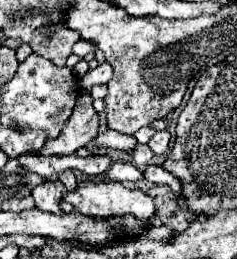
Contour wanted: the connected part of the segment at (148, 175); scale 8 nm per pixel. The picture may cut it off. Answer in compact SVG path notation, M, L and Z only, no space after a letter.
M154 164L146 166L144 168L144 178L148 182L154 182L154 184L166 184L166 186L172 188L172 192L176 196L180 196L180 180L176 176L172 176L170 172L166 172L162 166L154 166Z

